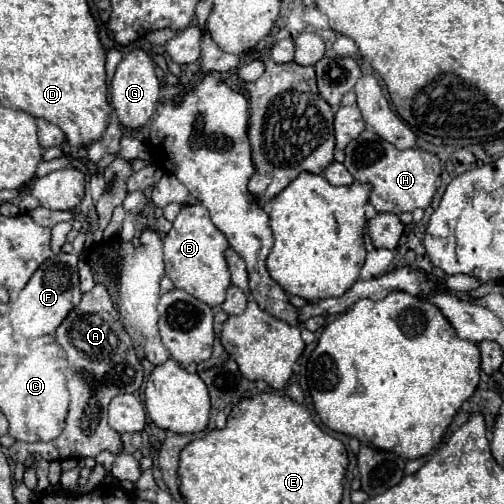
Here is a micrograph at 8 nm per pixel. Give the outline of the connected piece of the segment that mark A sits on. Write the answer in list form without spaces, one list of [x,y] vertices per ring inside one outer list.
[[[96,284],[90,292],[82,294],[80,304],[64,318],[64,322],[58,326],[56,334],[54,334],[56,342],[64,348],[66,352],[66,386],[70,392],[70,410],[68,410],[68,418],[66,418],[66,426],[62,430],[62,434],[56,440],[50,442],[34,442],[34,444],[26,444],[26,442],[16,442],[10,448],[10,456],[16,462],[24,462],[28,456],[32,456],[34,452],[38,452],[44,460],[64,460],[64,458],[86,458],[86,456],[96,456],[102,450],[110,450],[112,454],[122,452],[122,440],[120,434],[114,432],[108,426],[108,404],[112,400],[112,396],[118,396],[120,392],[138,392],[142,382],[144,382],[144,370],[142,364],[132,348],[132,340],[130,336],[126,336],[124,326],[118,318],[118,312],[110,300],[108,290],[102,284]]]

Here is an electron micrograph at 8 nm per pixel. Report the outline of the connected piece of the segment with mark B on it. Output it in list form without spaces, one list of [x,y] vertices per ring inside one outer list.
[[[184,204],[172,224],[172,230],[164,236],[166,276],[176,288],[204,300],[208,306],[220,306],[226,300],[226,290],[230,286],[230,272],[224,256],[226,248],[228,240],[212,224],[208,210],[202,204]]]

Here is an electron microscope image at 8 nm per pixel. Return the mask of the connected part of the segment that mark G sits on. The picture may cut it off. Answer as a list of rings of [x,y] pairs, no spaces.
[[[132,48],[118,64],[116,74],[112,78],[110,104],[114,106],[120,122],[126,128],[142,128],[154,114],[158,98],[160,98],[160,80],[156,78],[152,58],[142,48]]]

